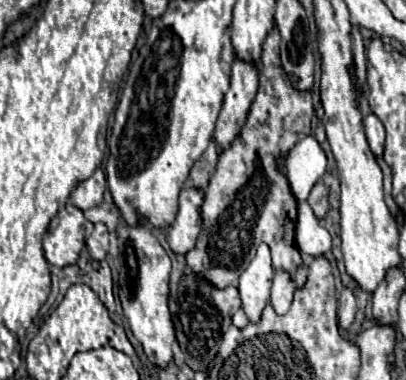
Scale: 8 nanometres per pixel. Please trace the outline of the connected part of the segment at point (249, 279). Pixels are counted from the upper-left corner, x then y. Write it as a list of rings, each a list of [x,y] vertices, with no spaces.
[[[260,245],[256,257],[252,259],[250,267],[242,273],[240,285],[238,285],[242,309],[248,317],[248,321],[252,321],[252,323],[260,321],[262,309],[268,303],[272,277],[274,277],[274,269],[272,269],[272,261],[270,261],[270,249],[268,249],[268,245]]]

